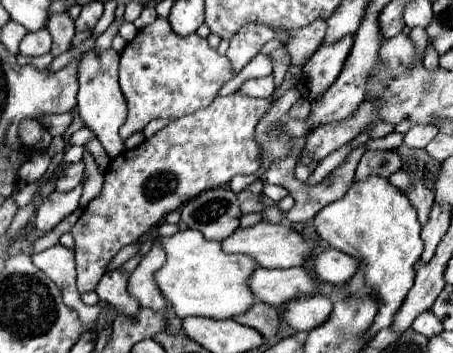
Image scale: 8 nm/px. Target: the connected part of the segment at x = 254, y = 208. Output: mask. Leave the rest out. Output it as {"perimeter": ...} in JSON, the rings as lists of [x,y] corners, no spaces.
{"perimeter":[[[243,190],[237,194],[239,198],[239,204],[241,204],[241,210],[243,214],[249,214],[249,212],[263,212],[265,210],[265,204],[261,202],[261,194],[253,194],[249,190]]]}

